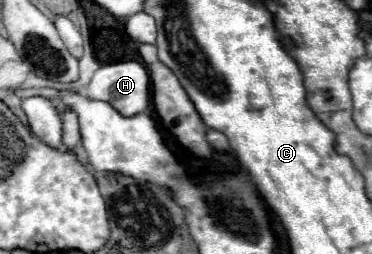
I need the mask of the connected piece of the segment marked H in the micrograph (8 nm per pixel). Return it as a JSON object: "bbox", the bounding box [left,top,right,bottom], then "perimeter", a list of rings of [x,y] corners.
{"bbox":[88,61,150,117],"perimeter":[[[138,61],[104,65],[94,73],[88,97],[110,103],[124,117],[146,113],[150,111],[150,77]]]}

